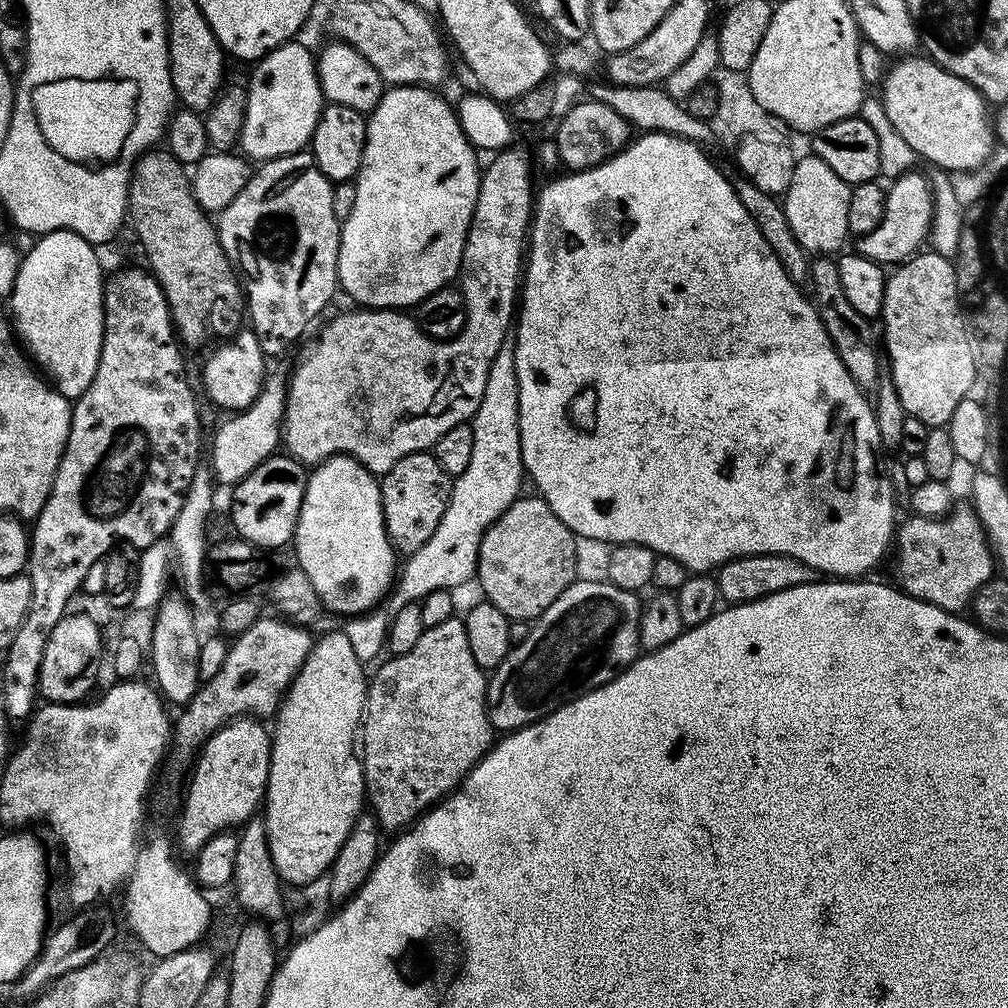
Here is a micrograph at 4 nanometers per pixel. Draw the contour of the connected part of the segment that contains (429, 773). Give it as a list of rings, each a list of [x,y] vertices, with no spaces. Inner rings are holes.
[[[453,614],[446,622],[438,622],[438,626],[424,629],[422,638],[418,638],[414,650],[401,656],[392,656],[376,672],[376,677],[371,677],[368,686],[368,702],[364,710],[362,721],[362,763],[364,765],[364,782],[366,785],[366,800],[370,805],[371,815],[375,816],[376,823],[385,833],[399,833],[416,821],[428,811],[429,808],[440,803],[445,796],[452,795],[464,781],[469,770],[479,762],[494,743],[494,729],[488,720],[488,681],[485,669],[474,662],[470,654],[470,641],[466,639],[466,626],[459,615]]]

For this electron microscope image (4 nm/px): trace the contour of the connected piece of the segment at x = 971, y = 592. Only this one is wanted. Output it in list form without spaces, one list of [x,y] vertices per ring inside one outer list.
[[[956,506],[946,516],[937,518],[913,515],[911,519],[905,524],[903,521],[894,533],[897,580],[895,583],[907,596],[925,600],[928,604],[938,606],[947,612],[963,613],[971,605],[973,596],[976,595],[979,588],[988,580],[993,579],[998,568],[997,558],[979,518],[971,507]]]

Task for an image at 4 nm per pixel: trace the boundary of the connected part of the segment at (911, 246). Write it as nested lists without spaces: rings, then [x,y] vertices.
[[[918,170],[907,171],[897,177],[887,189],[886,214],[878,222],[878,230],[859,237],[855,241],[855,251],[870,258],[881,266],[899,266],[910,256],[925,247],[932,230],[932,189],[933,185]]]

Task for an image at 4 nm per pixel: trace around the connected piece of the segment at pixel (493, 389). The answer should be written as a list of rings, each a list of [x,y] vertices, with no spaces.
[[[504,343],[494,362],[490,362],[486,391],[482,393],[482,402],[470,423],[474,430],[470,462],[466,470],[453,479],[446,514],[442,514],[438,530],[430,534],[430,542],[403,561],[398,576],[401,601],[419,602],[434,590],[457,590],[468,579],[471,581],[476,575],[478,550],[486,530],[521,495],[520,483],[525,483],[526,473],[520,453],[515,343]]]

